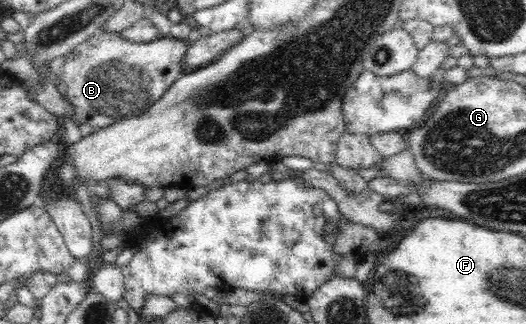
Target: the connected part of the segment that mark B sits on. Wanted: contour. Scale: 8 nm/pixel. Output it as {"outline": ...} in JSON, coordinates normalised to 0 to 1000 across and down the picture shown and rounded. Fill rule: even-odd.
{"outline":[[[196,99],[173,111],[124,170],[106,176],[95,216],[112,250],[127,262],[125,306],[137,324],[141,364],[173,392],[203,392],[230,367],[264,358],[291,324],[325,269],[325,259],[348,228],[344,182],[356,157],[357,123],[329,114],[304,114],[279,133],[253,133],[226,111],[224,99]]]}

